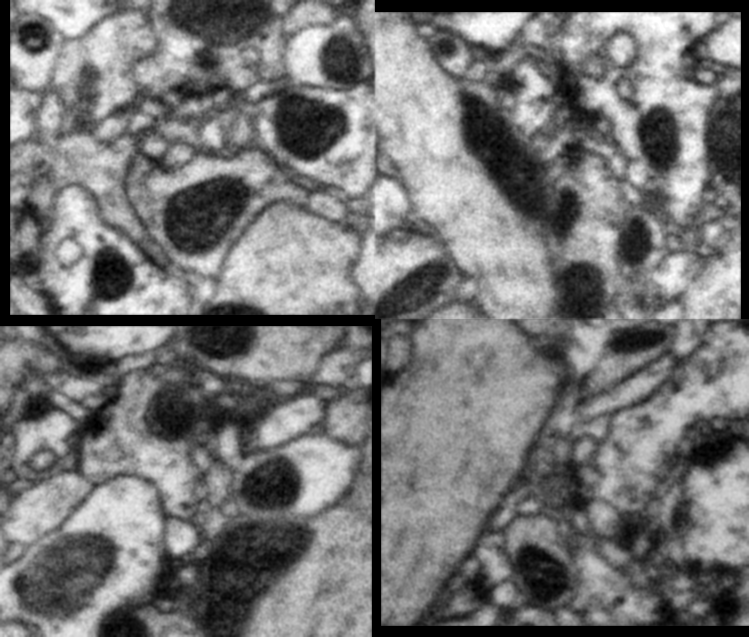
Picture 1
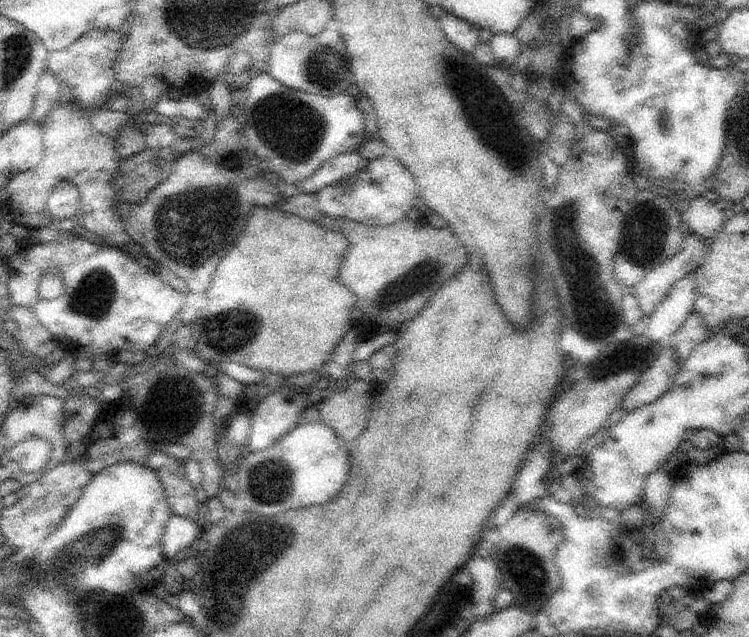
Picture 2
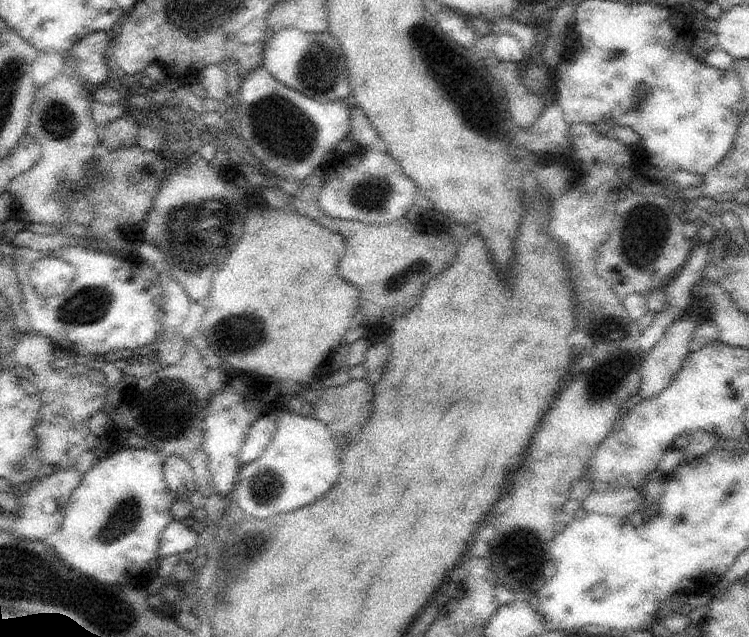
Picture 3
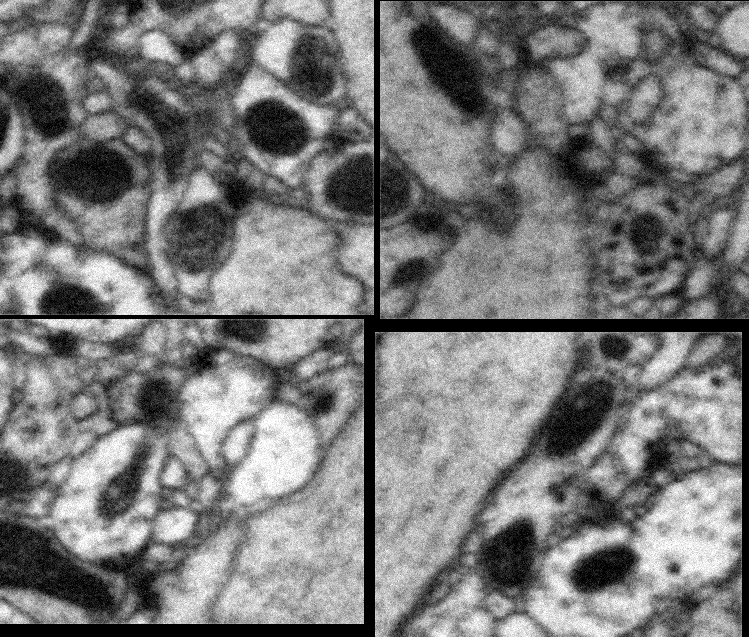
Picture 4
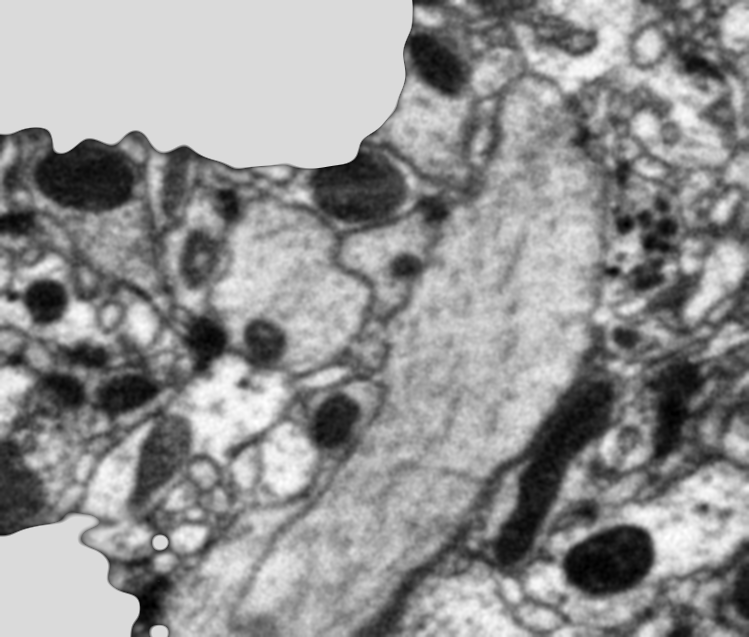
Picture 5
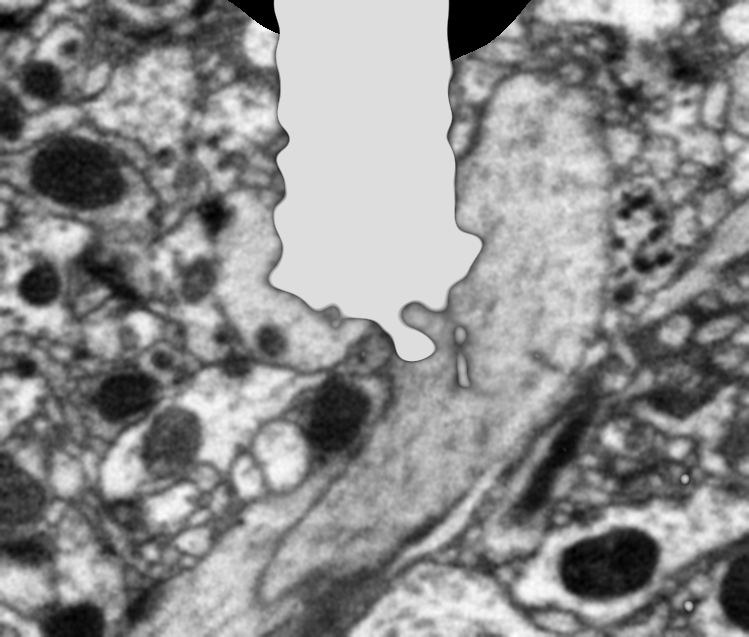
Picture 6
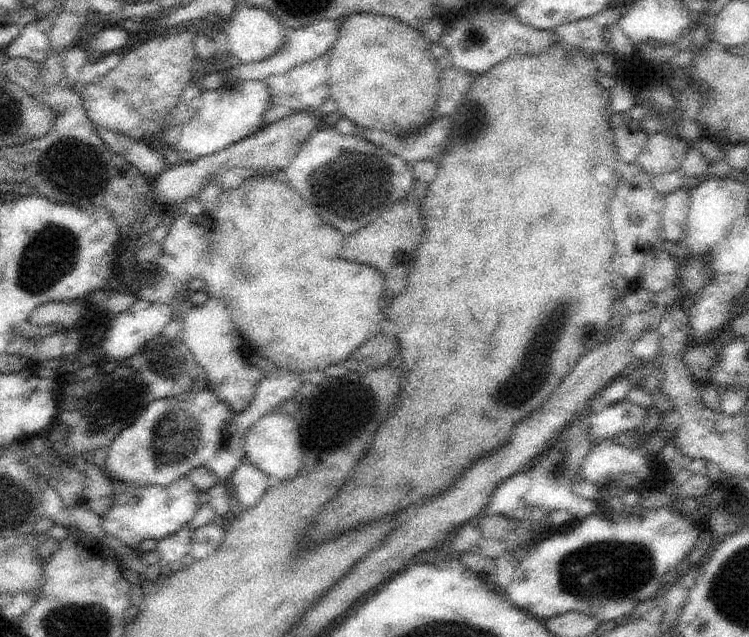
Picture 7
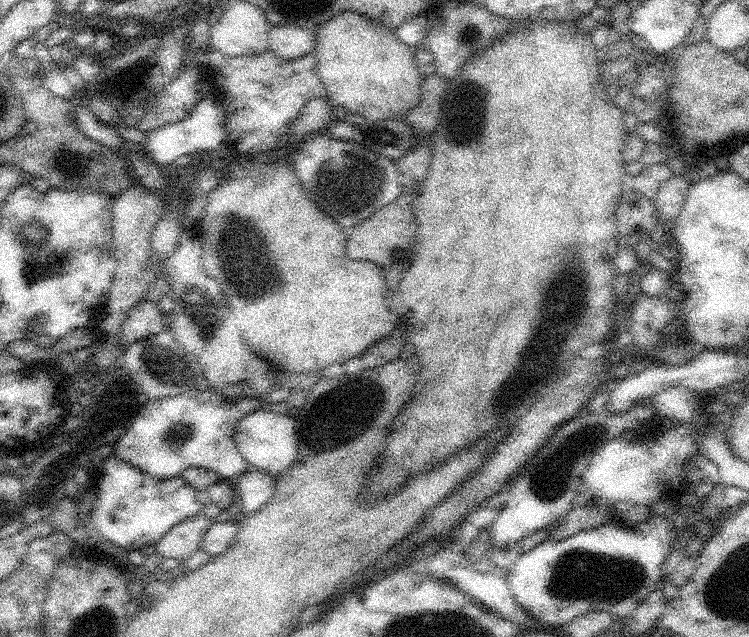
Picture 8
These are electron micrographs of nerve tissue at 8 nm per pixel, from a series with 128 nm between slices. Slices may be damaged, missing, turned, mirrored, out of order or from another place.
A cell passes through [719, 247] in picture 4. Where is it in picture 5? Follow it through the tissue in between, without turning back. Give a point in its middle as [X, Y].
[723, 213]

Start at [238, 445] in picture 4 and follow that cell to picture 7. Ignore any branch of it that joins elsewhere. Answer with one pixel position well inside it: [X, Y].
[251, 484]

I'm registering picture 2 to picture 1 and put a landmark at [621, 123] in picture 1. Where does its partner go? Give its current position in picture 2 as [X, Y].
[630, 111]

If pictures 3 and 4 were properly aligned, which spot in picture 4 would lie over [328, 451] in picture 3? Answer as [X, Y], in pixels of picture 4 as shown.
[317, 438]

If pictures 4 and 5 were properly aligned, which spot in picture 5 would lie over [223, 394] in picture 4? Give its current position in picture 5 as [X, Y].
[234, 407]

